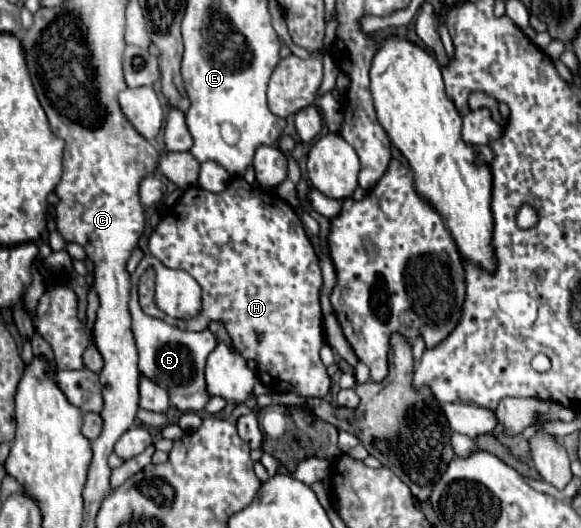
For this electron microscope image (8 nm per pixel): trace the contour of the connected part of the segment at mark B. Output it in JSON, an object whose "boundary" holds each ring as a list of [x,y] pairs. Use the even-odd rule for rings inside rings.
{"boundary":[[[145,255],[137,267],[137,271],[131,275],[131,299],[129,299],[129,311],[131,311],[131,331],[137,343],[137,351],[139,351],[139,373],[143,377],[153,379],[155,383],[163,383],[167,385],[169,391],[169,399],[171,405],[175,405],[179,411],[193,411],[199,413],[203,411],[205,403],[209,401],[209,393],[205,387],[205,361],[211,355],[211,351],[217,345],[217,339],[213,337],[211,331],[203,331],[203,333],[191,333],[191,331],[179,331],[177,327],[161,321],[161,319],[153,319],[149,315],[145,315],[139,307],[137,301],[137,283],[141,273],[149,267],[155,265],[153,257]]]}

